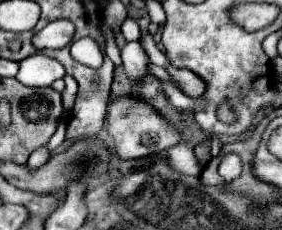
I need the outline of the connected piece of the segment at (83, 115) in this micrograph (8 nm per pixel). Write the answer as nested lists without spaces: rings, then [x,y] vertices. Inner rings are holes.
[[[68,47],[60,49],[60,51],[54,51],[54,59],[58,59],[62,63],[62,67],[66,69],[68,75],[72,75],[80,89],[78,89],[78,97],[76,97],[76,103],[74,103],[74,109],[72,109],[72,117],[70,117],[70,123],[68,123],[68,141],[76,141],[78,137],[94,137],[102,125],[104,125],[104,119],[106,119],[106,107],[108,107],[108,97],[110,97],[110,85],[112,85],[112,75],[114,75],[114,63],[110,59],[104,59],[102,67],[100,69],[90,69],[78,61],[72,59]],[[94,77],[100,77],[102,79],[102,85],[100,89],[94,89],[92,81]]]

